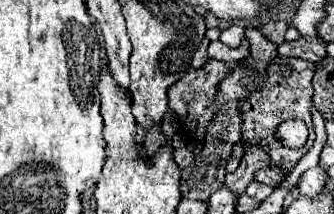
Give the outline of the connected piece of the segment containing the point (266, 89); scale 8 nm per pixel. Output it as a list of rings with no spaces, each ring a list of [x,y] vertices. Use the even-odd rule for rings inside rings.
[[[277,57],[271,63],[269,71],[267,71],[267,79],[261,85],[261,91],[253,93],[241,105],[241,115],[243,115],[243,135],[241,135],[241,141],[247,141],[247,145],[263,143],[265,147],[275,149],[275,165],[283,165],[289,171],[309,151],[309,147],[311,147],[311,143],[315,139],[313,117],[311,117],[311,103],[313,103],[313,85],[311,85],[311,79],[313,79],[313,75],[315,75],[315,63],[309,63],[309,61],[303,61],[303,59],[291,59],[291,71],[287,73],[285,65]],[[287,119],[303,119],[307,123],[307,127],[309,127],[309,139],[299,149],[289,149],[289,147],[285,147],[275,137],[277,127],[283,121],[287,121]]]

